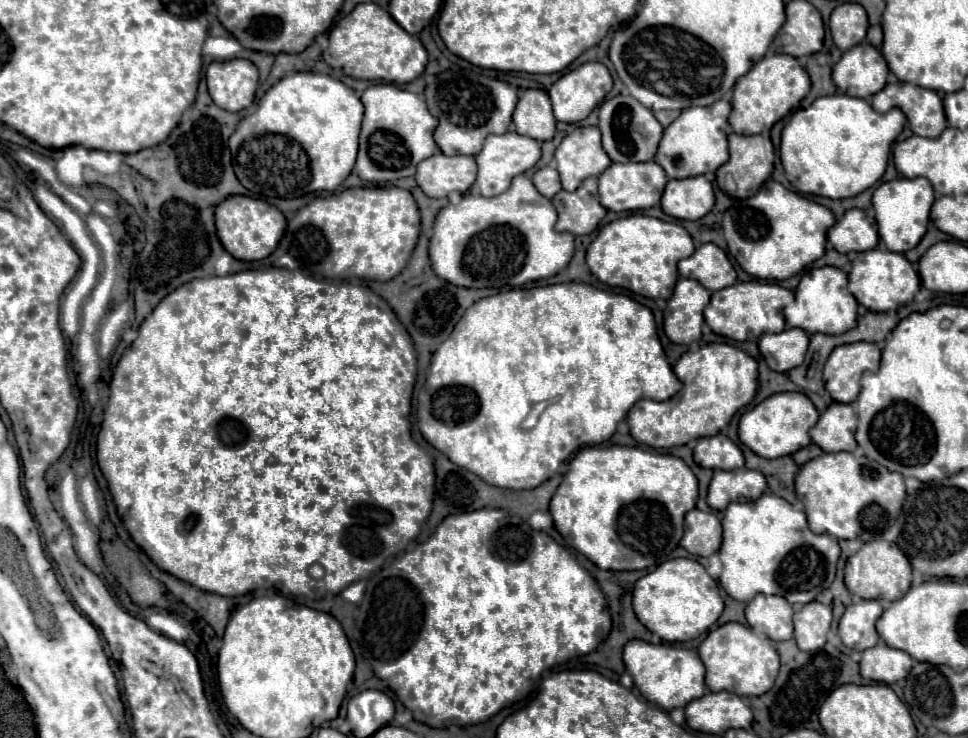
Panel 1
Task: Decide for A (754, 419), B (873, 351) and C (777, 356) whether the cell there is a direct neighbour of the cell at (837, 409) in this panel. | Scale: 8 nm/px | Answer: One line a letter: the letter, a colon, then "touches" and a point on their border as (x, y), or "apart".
A: touches (812, 427)
B: touches (842, 402)
C: apart

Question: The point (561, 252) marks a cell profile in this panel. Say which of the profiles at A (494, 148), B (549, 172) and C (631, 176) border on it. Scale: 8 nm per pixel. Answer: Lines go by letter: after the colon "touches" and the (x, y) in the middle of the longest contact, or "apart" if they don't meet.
A: touches (501, 192)
B: touches (538, 191)
C: apart

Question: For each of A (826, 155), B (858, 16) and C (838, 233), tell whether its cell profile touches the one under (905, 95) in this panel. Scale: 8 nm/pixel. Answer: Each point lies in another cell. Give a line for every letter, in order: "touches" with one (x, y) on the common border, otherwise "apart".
A: touches (889, 110)
B: apart
C: apart

